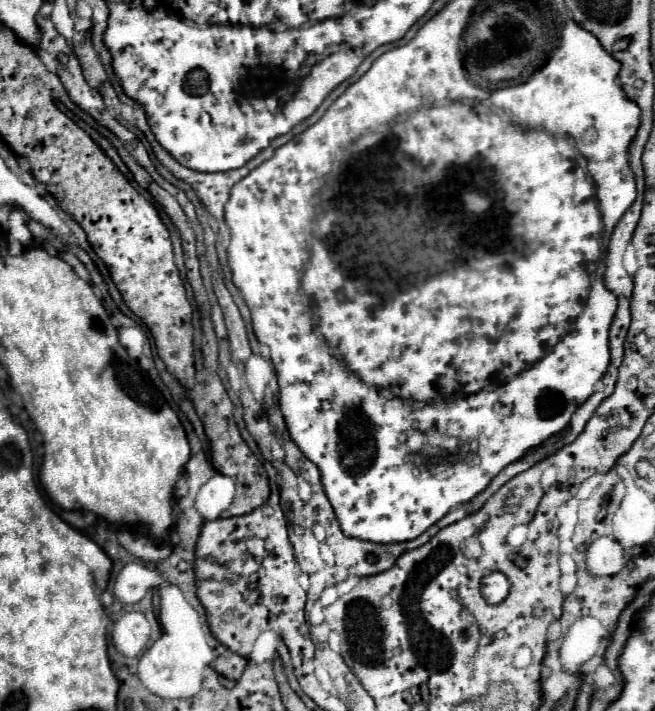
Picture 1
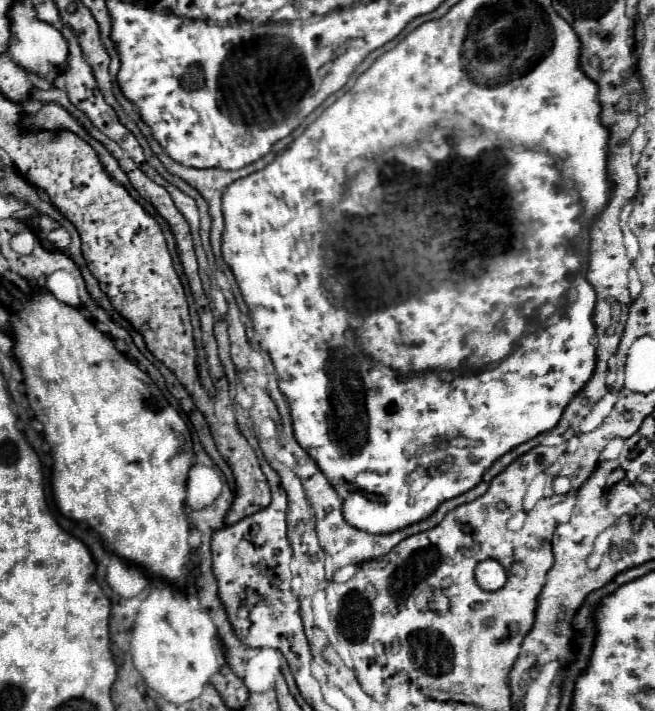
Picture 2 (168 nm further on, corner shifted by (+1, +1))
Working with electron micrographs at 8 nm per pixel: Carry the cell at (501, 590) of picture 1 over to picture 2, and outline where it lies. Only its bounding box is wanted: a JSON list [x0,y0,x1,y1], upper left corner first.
[475,560,507,592]

